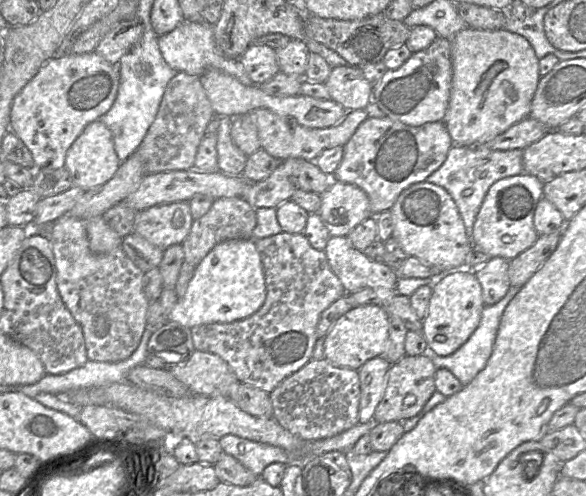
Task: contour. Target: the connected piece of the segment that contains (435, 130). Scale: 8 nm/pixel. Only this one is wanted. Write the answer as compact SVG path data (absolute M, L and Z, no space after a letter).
M388 116L367 117L344 145L342 161L331 177L364 190L370 200L372 215L377 216L391 210L404 190L413 184L427 181L445 162L453 145L444 121L415 127Z

